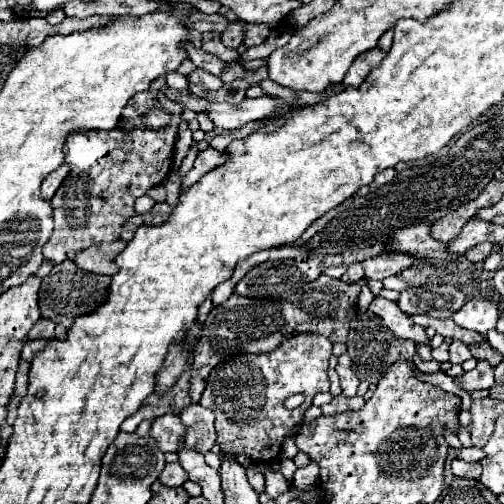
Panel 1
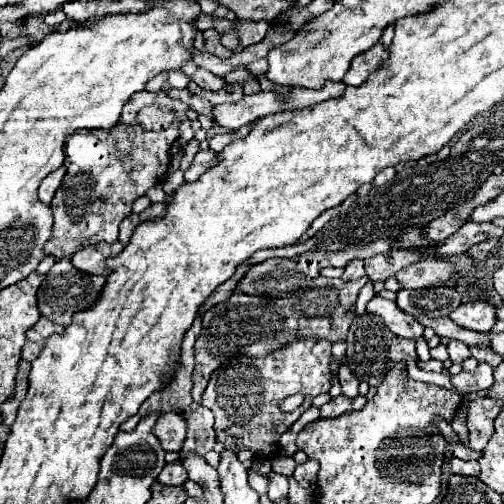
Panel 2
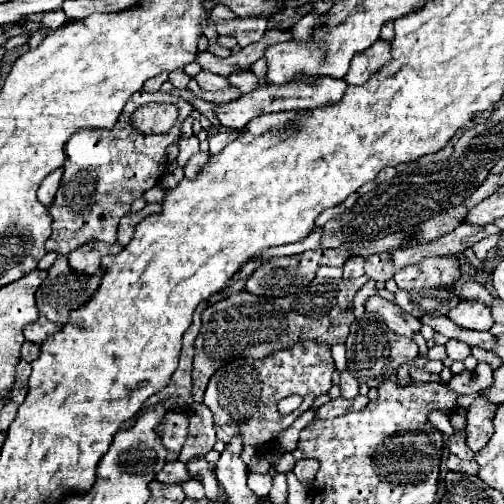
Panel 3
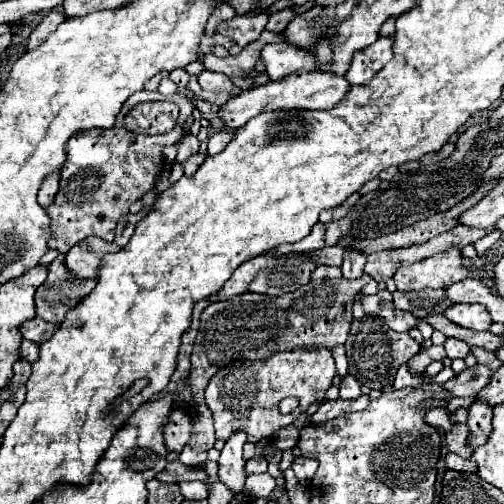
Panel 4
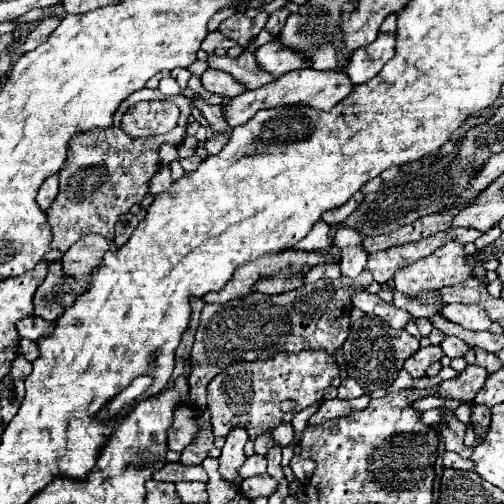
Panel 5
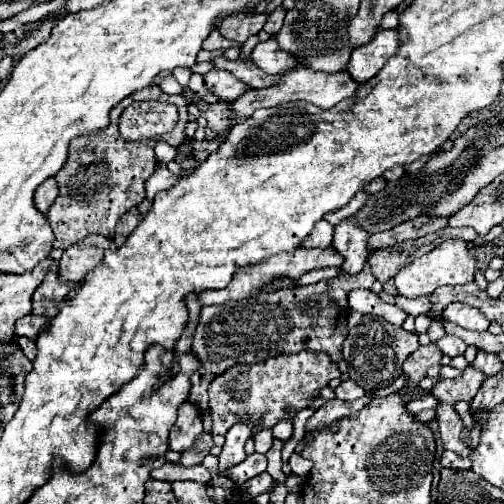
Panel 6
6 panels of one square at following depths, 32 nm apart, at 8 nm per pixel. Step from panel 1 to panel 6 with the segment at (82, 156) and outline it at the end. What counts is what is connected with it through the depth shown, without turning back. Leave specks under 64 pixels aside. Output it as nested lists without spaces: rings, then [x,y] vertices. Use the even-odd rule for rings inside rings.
[[[148,86],[140,92],[134,92],[134,100],[164,100],[164,102],[182,106],[176,128],[164,136],[156,136],[156,138],[148,138],[148,140],[132,142],[132,140],[120,138],[120,130],[118,130],[120,115],[133,102],[132,96],[128,96],[112,108],[108,128],[88,134],[88,136],[74,138],[70,142],[68,160],[62,166],[62,170],[56,174],[60,194],[46,214],[46,218],[54,230],[54,242],[52,242],[54,248],[66,250],[92,232],[102,234],[106,238],[114,238],[114,226],[120,220],[120,216],[126,214],[132,206],[138,206],[146,198],[144,182],[152,176],[152,172],[156,168],[154,146],[158,142],[168,142],[170,146],[178,148],[184,142],[184,138],[186,138],[184,128],[188,122],[188,100],[182,94],[166,96],[166,94],[162,94],[162,90],[158,86]]]

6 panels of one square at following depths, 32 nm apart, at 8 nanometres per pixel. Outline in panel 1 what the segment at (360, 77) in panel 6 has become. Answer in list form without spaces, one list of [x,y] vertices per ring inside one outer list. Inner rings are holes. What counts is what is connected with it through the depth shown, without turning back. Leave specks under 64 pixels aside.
[[[374,48],[374,50],[368,50],[368,52],[360,54],[360,56],[352,62],[352,66],[348,68],[342,84],[344,84],[344,86],[358,88],[358,86],[366,80],[366,76],[370,74],[370,70],[372,70],[374,66],[378,66],[384,58],[386,58],[386,52],[382,52],[380,48]]]

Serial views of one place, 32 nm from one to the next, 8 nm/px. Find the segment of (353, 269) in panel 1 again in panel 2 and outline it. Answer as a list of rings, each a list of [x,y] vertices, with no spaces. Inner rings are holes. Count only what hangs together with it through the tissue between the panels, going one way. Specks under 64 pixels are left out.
[[[352,260],[346,266],[346,270],[342,274],[342,280],[356,280],[356,278],[362,278],[362,276],[364,276],[364,264],[362,264],[362,260]]]

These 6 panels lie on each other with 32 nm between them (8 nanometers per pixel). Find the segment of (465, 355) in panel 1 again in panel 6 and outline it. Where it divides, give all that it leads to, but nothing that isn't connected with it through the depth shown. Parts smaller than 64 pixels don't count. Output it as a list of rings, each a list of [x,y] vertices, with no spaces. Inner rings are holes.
[[[444,336],[442,340],[436,342],[436,346],[438,346],[446,356],[450,356],[450,358],[462,356],[462,354],[466,352],[466,348],[468,348],[468,346],[466,346],[460,338],[456,338],[456,336]]]

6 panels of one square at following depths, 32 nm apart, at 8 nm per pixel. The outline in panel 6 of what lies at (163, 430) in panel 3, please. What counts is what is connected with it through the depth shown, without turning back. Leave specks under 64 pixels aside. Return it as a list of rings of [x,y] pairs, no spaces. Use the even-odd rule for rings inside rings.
[[[184,402],[178,408],[178,418],[176,418],[174,426],[170,428],[170,450],[184,452],[186,448],[190,448],[194,444],[194,440],[200,434],[202,434],[200,410],[194,404]]]

